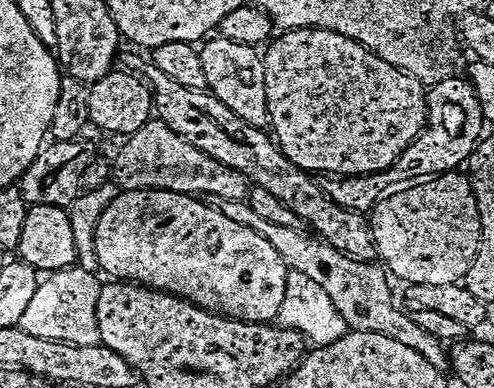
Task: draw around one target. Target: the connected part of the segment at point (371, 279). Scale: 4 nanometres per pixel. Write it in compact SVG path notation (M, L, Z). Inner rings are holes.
M257 212L242 214L234 219L236 224L244 224L264 236L264 240L268 240L268 244L272 244L272 248L280 252L286 267L296 272L304 272L304 276L320 284L320 288L324 288L324 292L332 299L332 304L336 304L340 316L344 316L350 330L367 330L392 336L392 340L408 344L412 352L420 352L420 356L424 356L428 364L439 368L447 365L448 354L440 339L432 336L432 332L420 328L420 324L416 324L416 320L409 313L402 314L401 308L394 303L394 294L390 291L391 279L377 261L348 256L305 229L298 226L284 228L284 224L271 224L269 220L262 219Z

